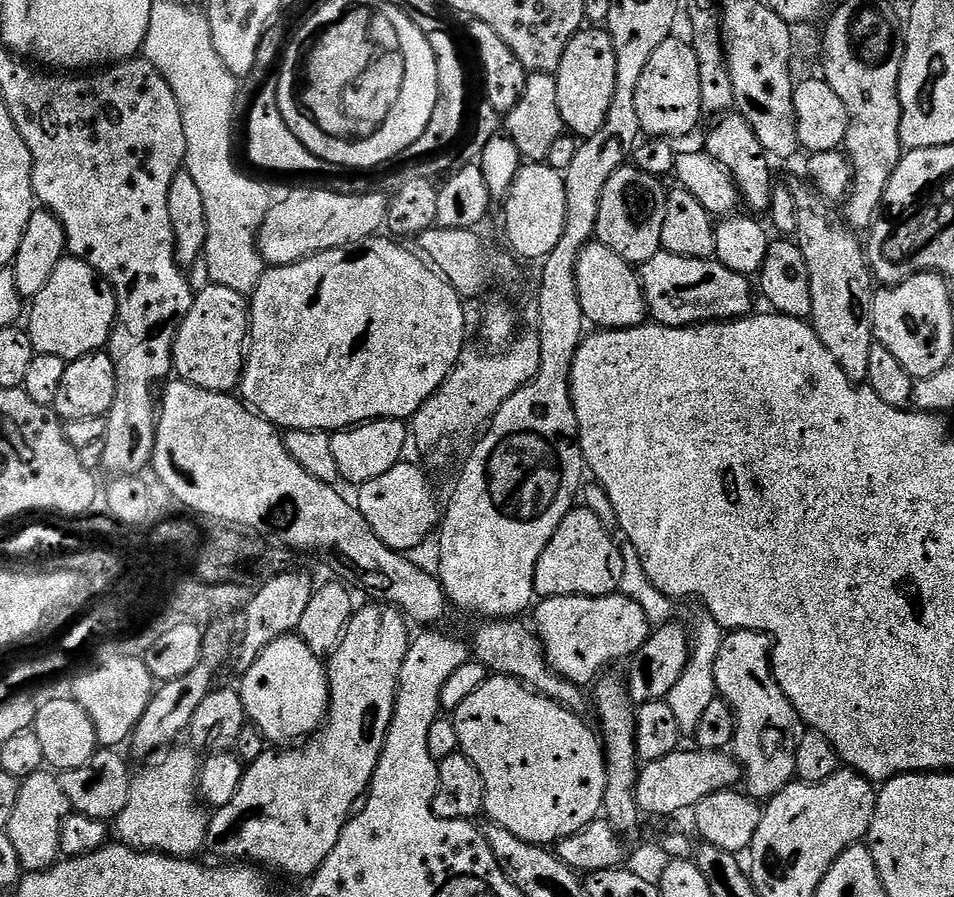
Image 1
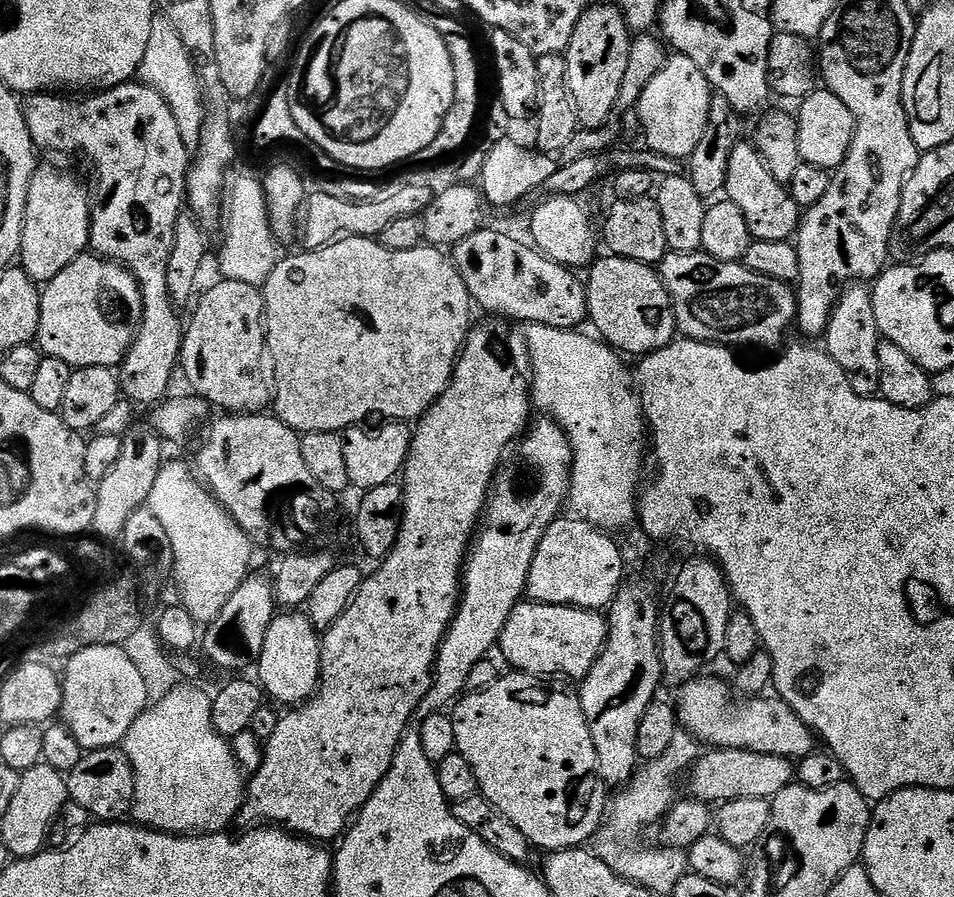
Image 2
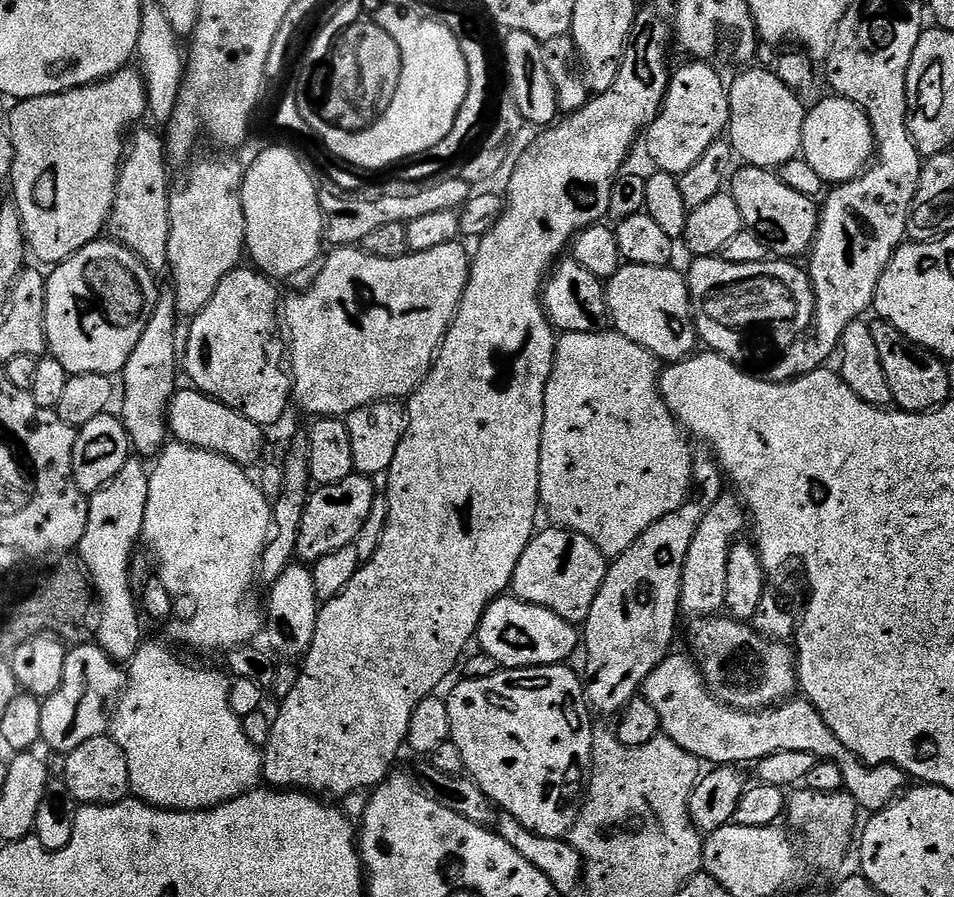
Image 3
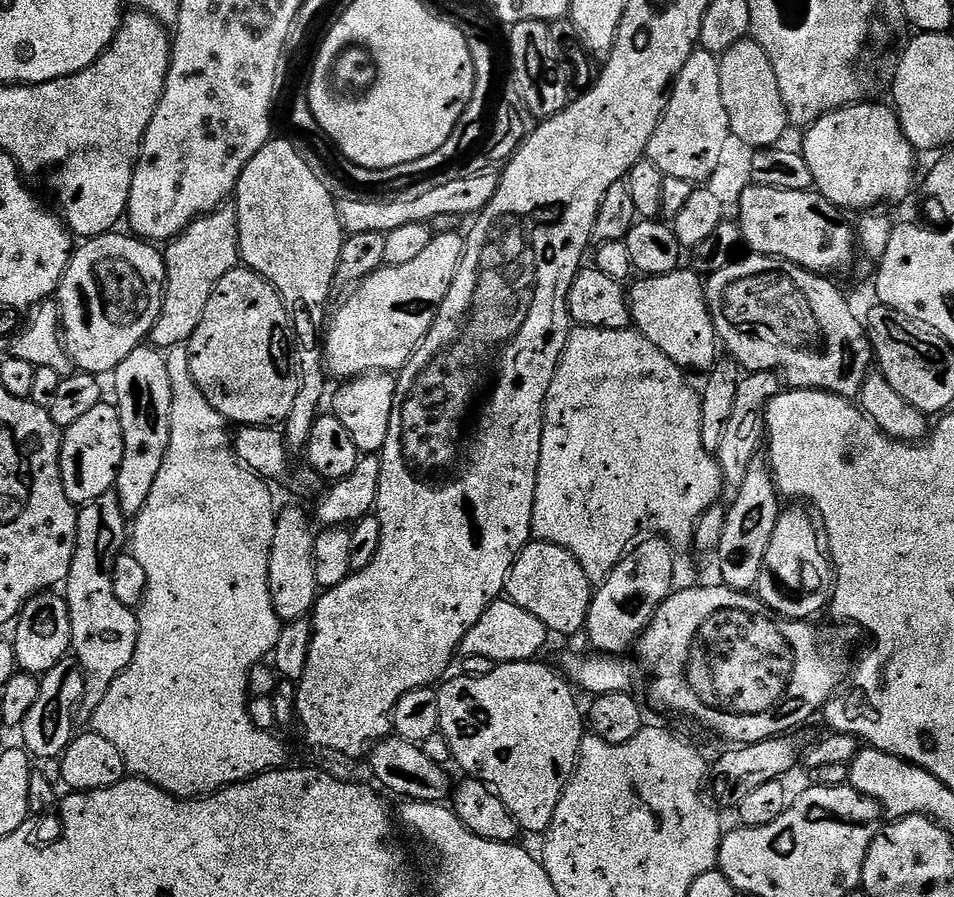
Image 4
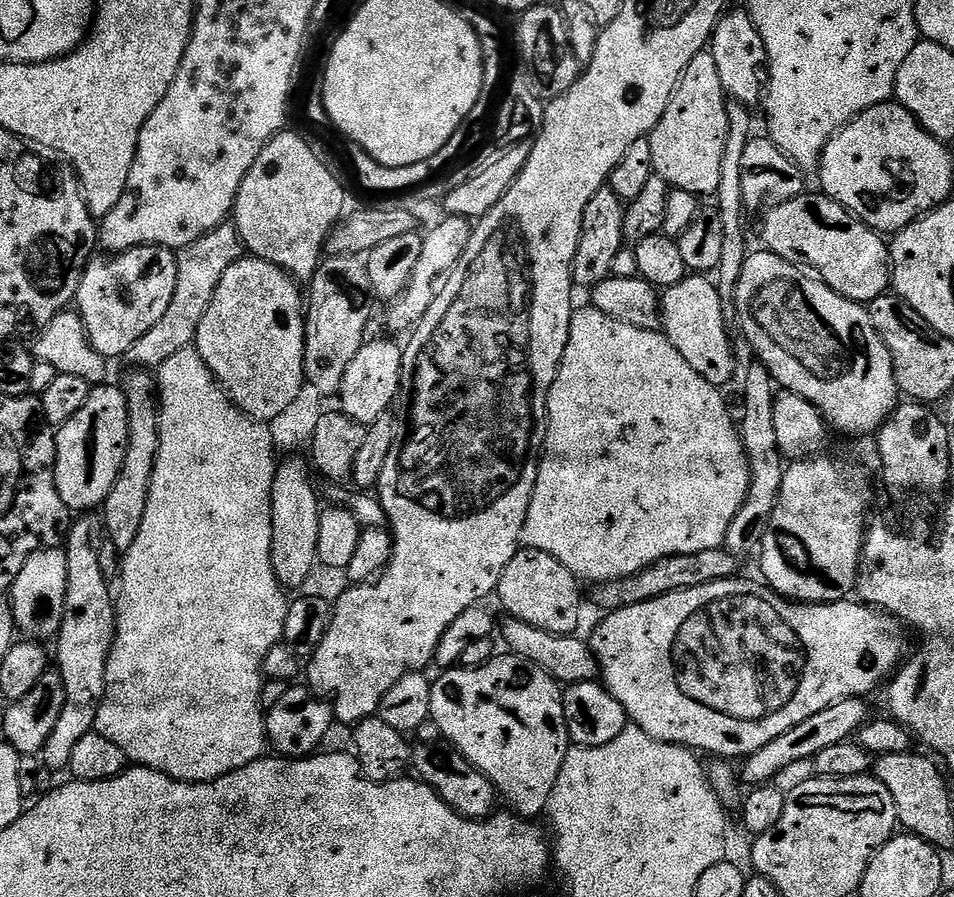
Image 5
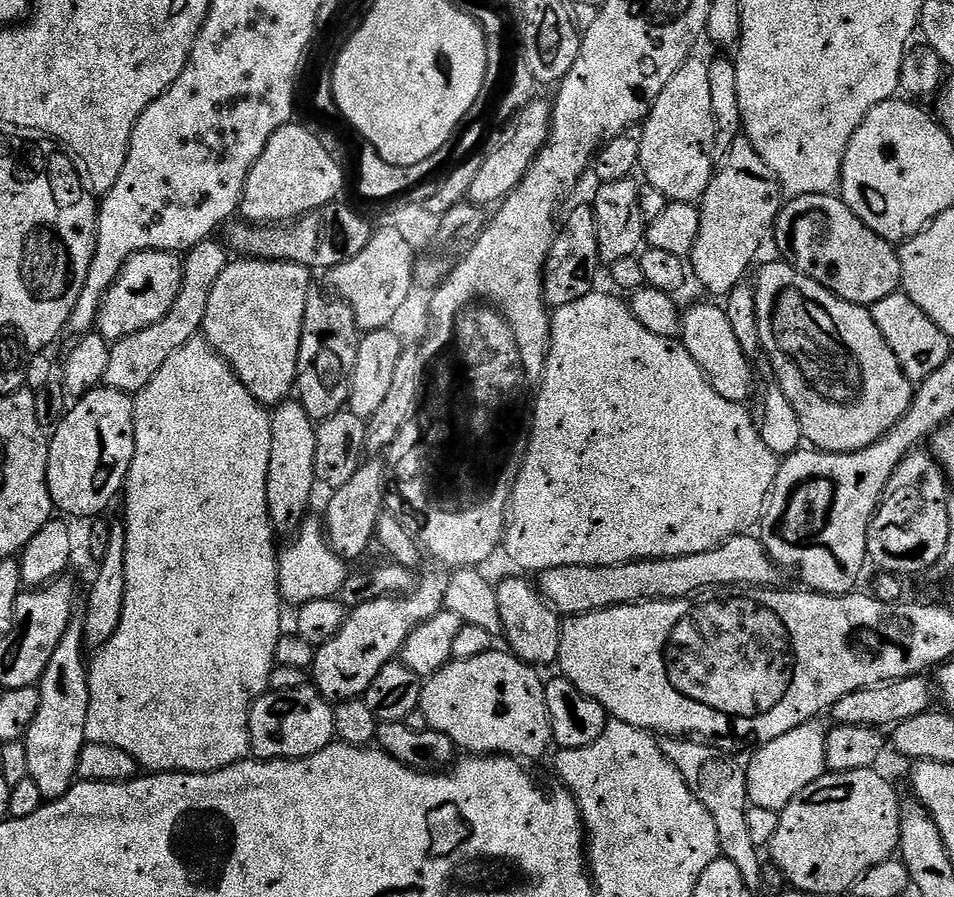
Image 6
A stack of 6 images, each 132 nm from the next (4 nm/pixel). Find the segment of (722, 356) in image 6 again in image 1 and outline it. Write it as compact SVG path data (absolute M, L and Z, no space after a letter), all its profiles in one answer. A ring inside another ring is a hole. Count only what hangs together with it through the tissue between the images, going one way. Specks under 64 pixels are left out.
M603 246L584 248L578 258L576 281L584 315L597 324L597 329L635 328L645 323L646 301L637 269L614 250Z

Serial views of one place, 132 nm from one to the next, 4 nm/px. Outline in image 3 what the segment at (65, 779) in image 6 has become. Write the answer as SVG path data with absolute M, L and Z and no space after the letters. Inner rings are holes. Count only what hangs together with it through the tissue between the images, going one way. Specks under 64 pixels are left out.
M130 458L118 474L105 488L91 493L86 518L86 534L82 534L82 542L78 555L83 568L90 577L95 599L98 601L99 620L95 631L95 643L100 645L108 657L117 662L131 661L140 649L140 620L142 612L138 607L138 596L132 592L132 576L128 567L132 564L132 551L144 534L146 518L146 502L150 494L148 478L149 469L144 468L145 461Z

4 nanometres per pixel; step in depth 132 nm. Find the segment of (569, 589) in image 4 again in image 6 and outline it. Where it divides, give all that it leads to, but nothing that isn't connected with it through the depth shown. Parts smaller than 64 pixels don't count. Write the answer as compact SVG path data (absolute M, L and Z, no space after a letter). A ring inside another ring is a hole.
M515 574L509 580L495 585L496 597L498 598L498 614L502 614L503 639L508 639L507 647L512 655L526 661L533 666L540 664L555 665L560 658L560 643L562 634L560 626L561 617L555 608L540 595L540 589L531 579L523 575Z

